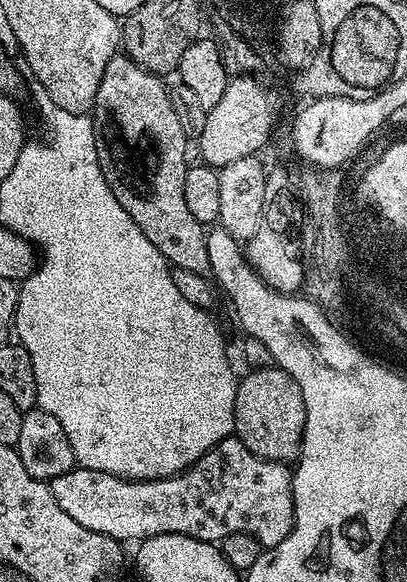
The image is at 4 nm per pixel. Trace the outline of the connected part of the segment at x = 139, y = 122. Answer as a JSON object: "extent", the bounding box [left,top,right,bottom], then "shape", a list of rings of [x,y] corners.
{"extent":[90,54,211,277],"shape":[[[118,54],[106,66],[106,74],[102,74],[102,86],[98,86],[98,94],[96,101],[93,102],[90,115],[92,125],[96,131],[96,149],[98,150],[98,166],[102,166],[102,174],[106,178],[106,186],[110,186],[110,190],[114,190],[114,198],[118,198],[118,202],[122,206],[122,210],[126,210],[126,214],[130,214],[130,218],[134,218],[134,222],[138,226],[138,230],[142,230],[142,234],[146,234],[146,238],[150,238],[150,242],[154,242],[154,246],[164,255],[165,260],[173,269],[181,268],[184,272],[193,272],[196,276],[207,277],[211,273],[210,254],[206,254],[206,228],[205,225],[198,222],[198,218],[194,218],[194,214],[190,214],[190,206],[186,206],[186,174],[190,167],[188,161],[188,140],[184,137],[186,133],[186,125],[180,119],[177,105],[174,103],[173,93],[168,92],[168,88],[163,84],[165,82],[159,75],[156,75],[139,65],[127,54]]]}

